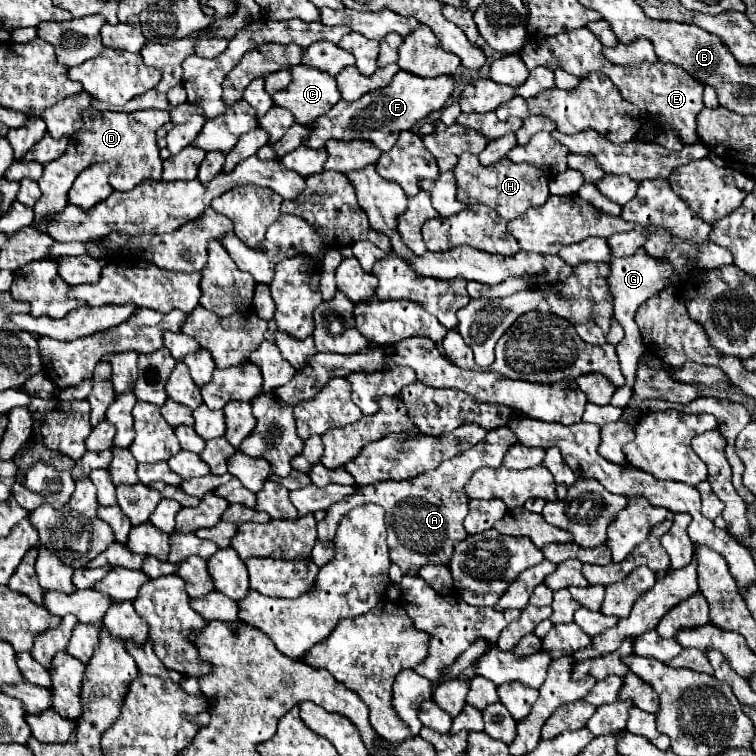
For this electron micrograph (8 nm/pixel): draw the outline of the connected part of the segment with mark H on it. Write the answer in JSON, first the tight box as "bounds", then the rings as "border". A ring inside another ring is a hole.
{"bounds":[454,153,550,221],"border":[[[472,153],[460,155],[456,167],[454,167],[454,177],[458,183],[458,201],[464,205],[486,205],[492,207],[500,217],[506,221],[512,221],[520,215],[524,215],[530,207],[542,205],[550,191],[548,191],[548,181],[550,177],[536,165],[522,163],[516,165],[510,159],[500,159],[500,163],[484,167],[480,165],[478,157]]]}

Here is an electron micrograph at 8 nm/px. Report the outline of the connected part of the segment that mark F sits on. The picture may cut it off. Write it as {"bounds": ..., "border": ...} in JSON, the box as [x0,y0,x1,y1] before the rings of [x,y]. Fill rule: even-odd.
{"bounds":[304,71,456,151],"border":[[[398,71],[396,79],[384,91],[370,91],[356,101],[340,101],[328,115],[316,119],[312,123],[312,137],[304,141],[308,147],[322,147],[328,139],[368,139],[376,143],[382,151],[394,147],[398,133],[412,129],[420,119],[430,115],[432,111],[440,111],[446,99],[454,93],[456,81],[452,75],[440,75],[434,79],[422,79],[408,71]]]}

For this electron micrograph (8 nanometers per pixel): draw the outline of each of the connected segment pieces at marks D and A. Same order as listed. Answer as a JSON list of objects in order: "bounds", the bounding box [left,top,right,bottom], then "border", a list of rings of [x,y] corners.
[{"bounds":[34,109,170,231],"border":[[[146,109],[136,113],[112,113],[112,111],[90,111],[90,115],[96,115],[88,119],[88,125],[80,129],[76,135],[70,137],[68,147],[60,159],[54,159],[52,163],[44,165],[44,173],[38,179],[38,185],[42,189],[42,197],[34,205],[36,219],[34,227],[38,231],[44,231],[48,221],[44,221],[44,215],[52,215],[56,211],[64,211],[68,203],[68,191],[78,177],[80,171],[86,167],[100,163],[100,161],[114,161],[118,167],[110,177],[109,183],[114,191],[130,191],[138,183],[152,179],[162,181],[162,165],[160,165],[160,147],[156,143],[156,131],[170,121],[170,111],[158,111],[158,109]]]},{"bounds":[318,427,516,575],"border":[[[498,427],[488,431],[488,435],[484,437],[484,441],[480,441],[478,445],[470,447],[468,451],[456,455],[454,459],[444,461],[438,469],[428,471],[428,475],[420,475],[416,479],[406,479],[400,483],[374,483],[372,487],[356,487],[354,495],[348,495],[348,499],[342,499],[338,503],[334,503],[332,507],[328,507],[326,517],[318,523],[318,539],[334,539],[338,521],[344,517],[344,513],[348,513],[352,507],[356,505],[366,505],[366,503],[376,503],[380,507],[384,507],[386,511],[386,527],[388,527],[388,549],[390,549],[390,559],[402,569],[404,575],[416,575],[418,567],[422,567],[424,563],[442,563],[448,565],[448,559],[452,557],[452,547],[456,541],[466,539],[468,533],[464,531],[464,517],[468,515],[468,497],[464,491],[464,485],[470,481],[470,477],[474,475],[476,469],[480,467],[500,467],[502,459],[506,455],[506,451],[516,443],[516,435],[512,435],[510,427]]]}]

